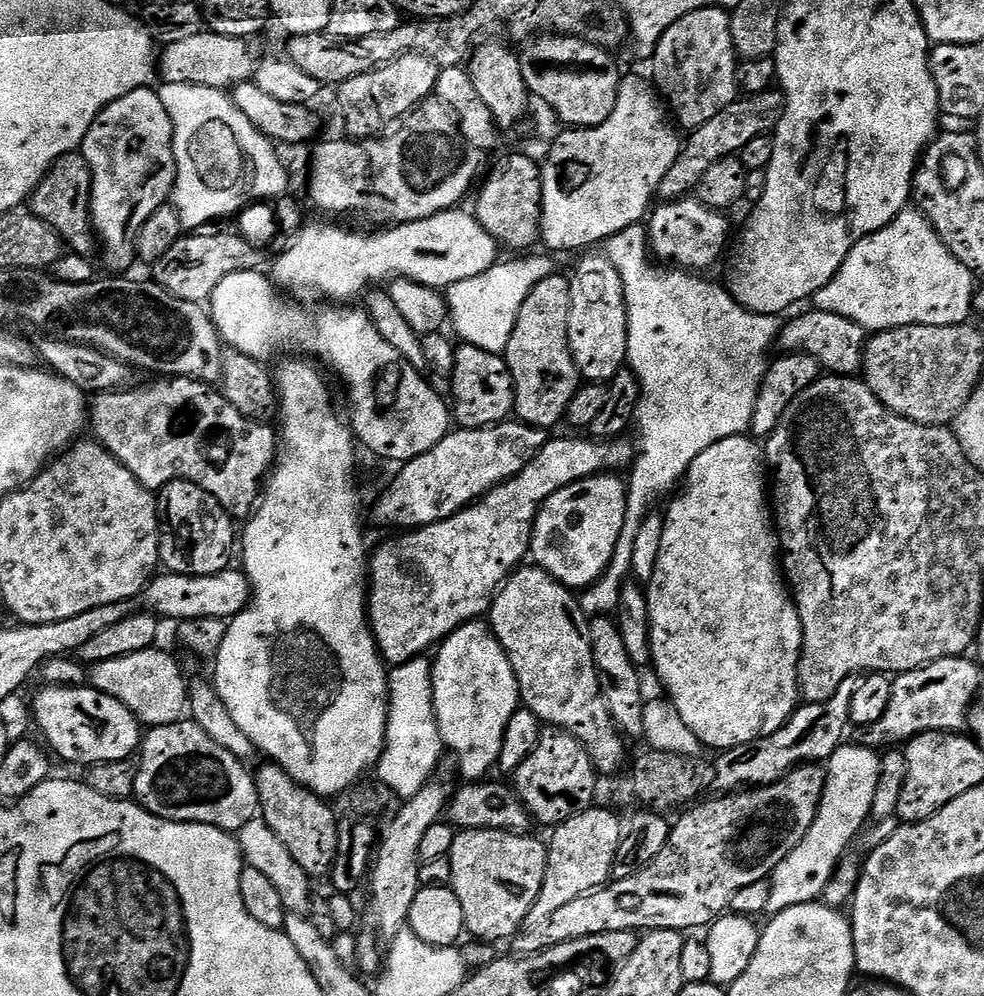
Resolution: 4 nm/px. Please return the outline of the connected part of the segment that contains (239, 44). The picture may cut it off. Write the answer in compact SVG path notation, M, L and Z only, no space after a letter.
M207 30L194 34L190 38L182 38L182 42L164 44L158 56L158 76L165 84L201 84L207 88L221 90L231 89L253 79L258 56L252 53L251 43L248 40L230 38L226 34L214 34Z

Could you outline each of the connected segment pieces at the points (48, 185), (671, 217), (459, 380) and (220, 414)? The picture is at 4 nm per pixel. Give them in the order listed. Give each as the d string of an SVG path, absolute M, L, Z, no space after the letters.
M79 151L66 154L58 158L52 168L42 178L42 182L32 191L30 197L30 210L42 222L46 222L64 241L73 253L87 258L95 257L96 244L98 252L98 237L92 227L92 171L86 158Z
M698 198L669 200L659 206L661 208L656 208L651 213L646 224L651 255L668 266L675 266L693 274L707 273L707 268L714 267L719 262L720 255L723 252L725 255L729 247L728 216L723 211L708 208Z
M461 343L456 350L450 383L452 396L456 399L451 401L450 408L459 427L488 428L492 424L503 424L513 415L516 391L512 385L508 362L503 355L487 352L473 344Z
M156 378L153 384L144 384L141 388L137 386L128 386L123 390L114 392L101 392L93 395L90 400L90 428L93 428L95 439L109 452L111 456L118 462L122 462L122 466L126 466L126 470L130 470L130 474L134 474L134 478L138 478L141 486L149 490L159 490L165 488L170 482L175 480L189 480L198 486L202 486L202 490L206 490L214 498L218 498L218 502L226 509L229 516L233 518L251 517L254 509L257 507L258 501L262 495L262 485L265 483L266 477L271 473L274 465L278 460L278 440L267 427L267 423L259 420L251 420L249 416L243 416L231 402L229 402L223 394L223 391L211 383L203 380L186 380L183 378Z

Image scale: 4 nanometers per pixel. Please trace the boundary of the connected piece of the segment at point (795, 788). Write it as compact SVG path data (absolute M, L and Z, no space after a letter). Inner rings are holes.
M802 764L773 784L716 794L713 795L713 800L701 799L693 803L687 810L679 813L680 821L669 827L666 846L662 846L662 854L658 854L658 858L654 858L650 866L641 868L633 876L612 880L603 888L587 892L582 898L574 898L574 902L561 906L544 921L525 927L511 941L511 951L516 956L532 956L567 940L577 940L603 932L640 934L654 928L675 932L684 932L688 928L707 929L731 909L732 899L734 894L738 894L738 890L743 890L745 886L754 886L754 882L768 880L777 866L796 849L798 842L802 842L818 814L818 806L824 796L825 775L825 769L820 764Z

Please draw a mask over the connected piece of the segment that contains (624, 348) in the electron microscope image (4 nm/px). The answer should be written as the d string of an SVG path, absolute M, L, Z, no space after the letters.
M607 255L588 256L576 268L576 273L571 273L572 289L570 290L570 326L568 327L568 341L570 342L570 350L572 357L576 363L576 369L580 371L581 377L588 382L611 382L619 372L625 367L628 358L628 307L624 301L624 287L622 286L622 278L618 274L618 270L614 270L614 266L608 261Z

